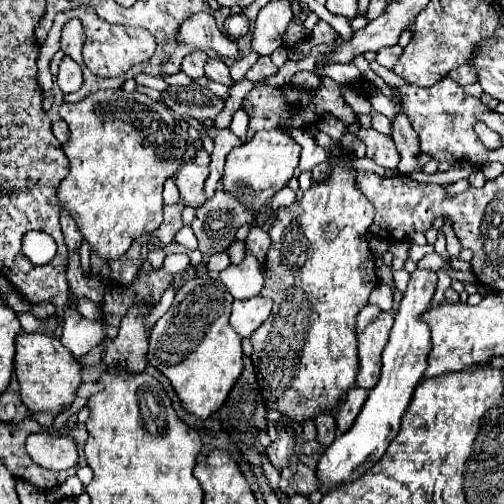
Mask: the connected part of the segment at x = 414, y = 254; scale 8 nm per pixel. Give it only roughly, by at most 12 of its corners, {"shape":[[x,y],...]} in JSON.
{"shape":[[411,243],[409,258],[413,262],[419,262],[425,254],[433,252],[431,244],[419,246]]}

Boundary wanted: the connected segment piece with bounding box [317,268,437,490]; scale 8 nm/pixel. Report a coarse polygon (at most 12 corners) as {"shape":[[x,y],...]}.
{"shape":[[415,270],[383,370],[351,430],[319,460],[319,490],[355,480],[387,450],[423,378],[437,288]]}

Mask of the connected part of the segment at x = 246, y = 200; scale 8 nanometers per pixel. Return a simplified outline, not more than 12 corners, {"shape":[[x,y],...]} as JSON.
{"shape":[[257,132],[229,152],[223,190],[257,212],[293,176],[301,146]]}

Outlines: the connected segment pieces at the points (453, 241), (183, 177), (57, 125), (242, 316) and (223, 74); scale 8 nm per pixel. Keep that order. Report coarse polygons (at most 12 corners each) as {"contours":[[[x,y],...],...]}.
{"contours":[[[445,220],[443,234],[451,260],[459,258],[461,244],[453,234],[451,222]],[[185,164],[175,178],[185,206],[201,206],[207,198],[203,182],[207,166]],[[63,120],[53,122],[53,134],[61,144],[69,140],[69,126]],[[265,296],[235,300],[231,326],[249,338],[271,312]],[[209,58],[205,74],[209,80],[231,86],[229,66]]]}

